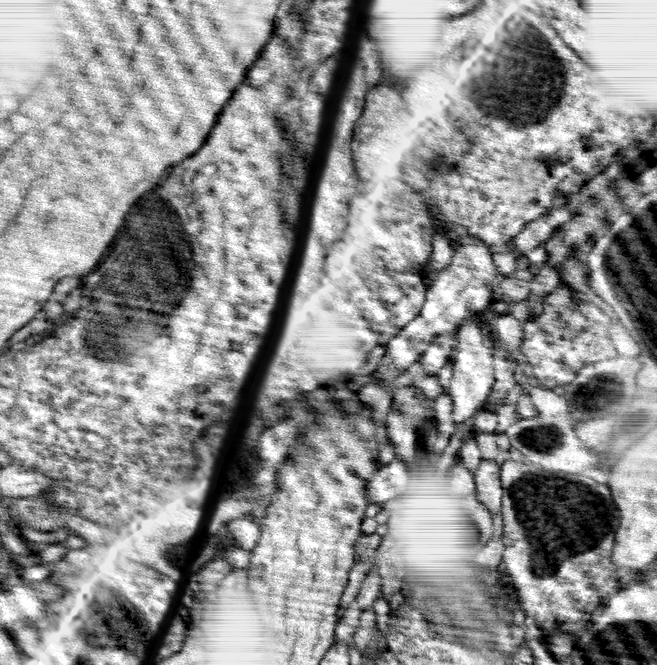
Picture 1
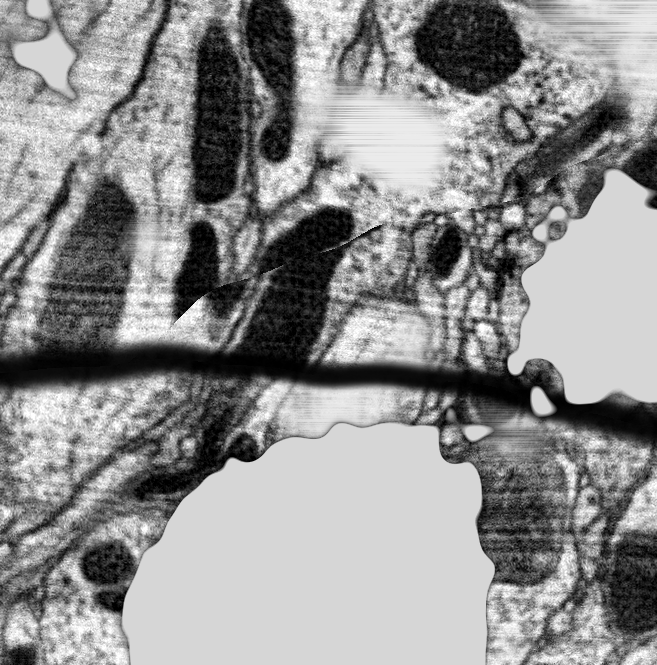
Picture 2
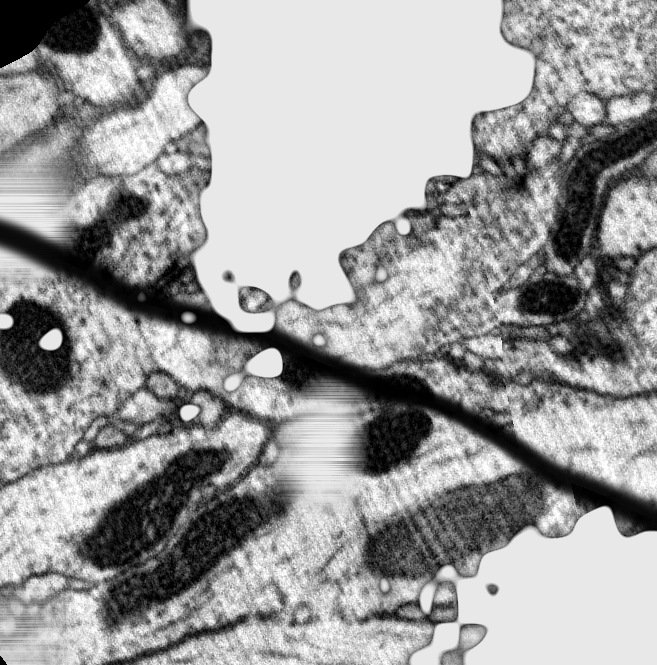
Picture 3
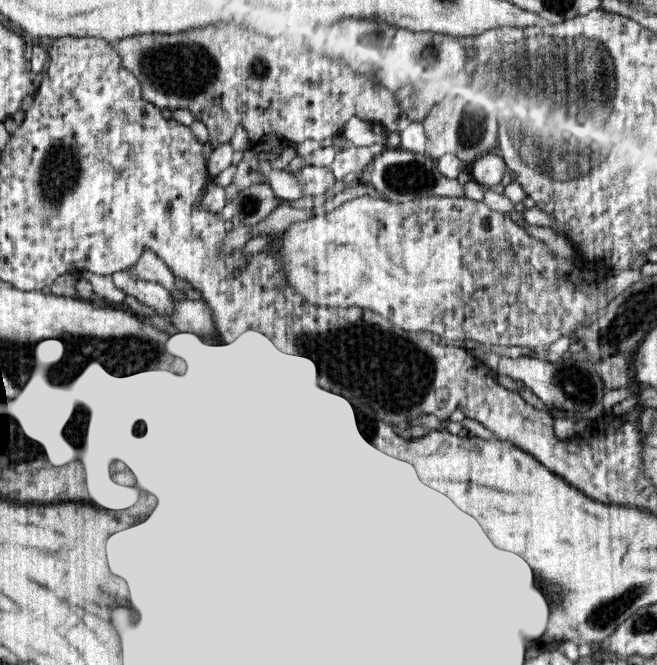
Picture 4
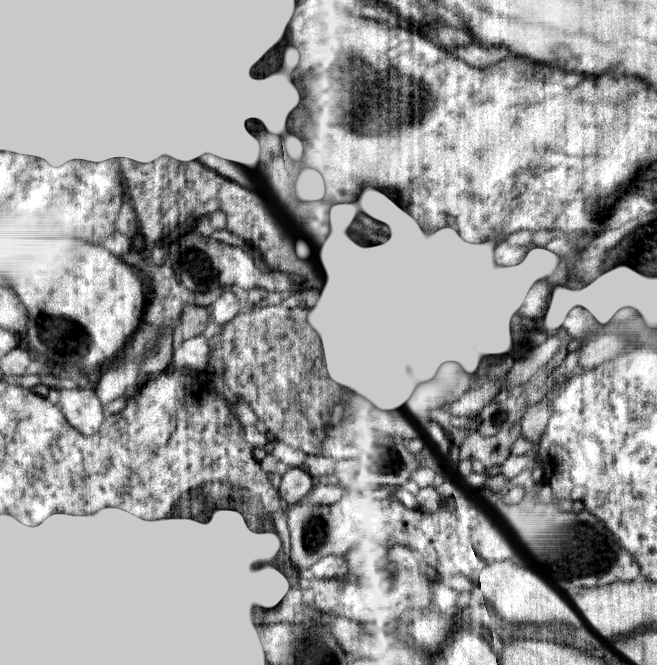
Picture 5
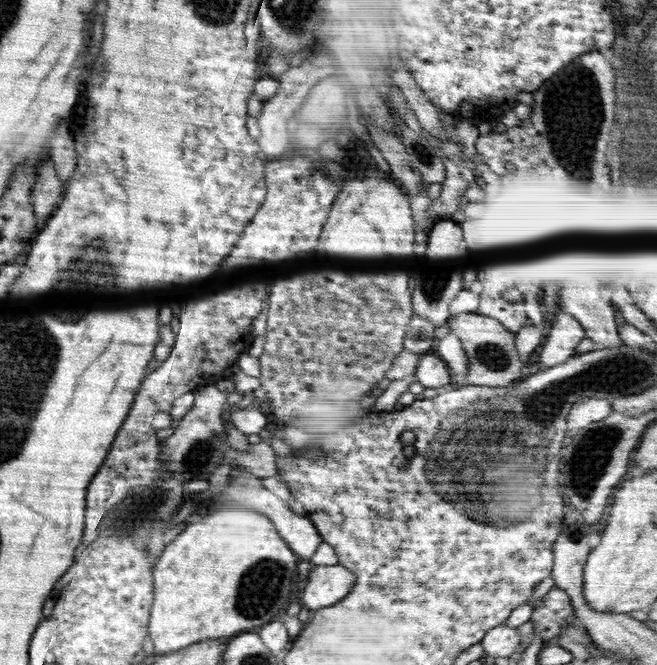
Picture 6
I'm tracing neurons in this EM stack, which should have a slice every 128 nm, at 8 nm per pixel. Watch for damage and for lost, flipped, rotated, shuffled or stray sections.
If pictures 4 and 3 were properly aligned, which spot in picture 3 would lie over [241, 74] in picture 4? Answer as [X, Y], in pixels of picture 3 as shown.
[119, 222]

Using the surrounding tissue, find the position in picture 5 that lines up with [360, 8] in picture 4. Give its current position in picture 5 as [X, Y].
[411, 611]

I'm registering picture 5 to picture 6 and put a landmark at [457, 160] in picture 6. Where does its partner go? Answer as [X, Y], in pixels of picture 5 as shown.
[508, 446]

